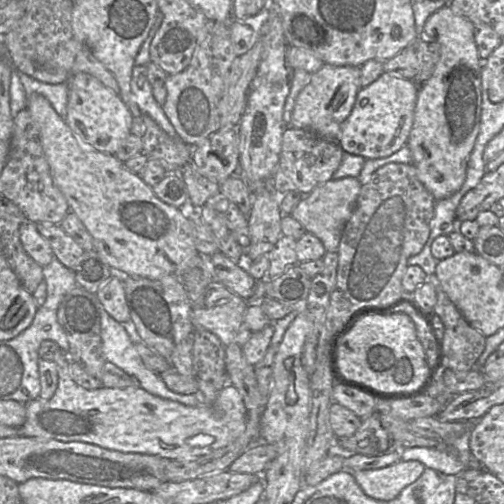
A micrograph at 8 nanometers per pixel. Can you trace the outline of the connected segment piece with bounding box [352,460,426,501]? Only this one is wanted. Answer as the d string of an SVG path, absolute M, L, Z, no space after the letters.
M399 461L380 469L354 471L353 477L363 492L379 501L390 501L425 471L423 463Z

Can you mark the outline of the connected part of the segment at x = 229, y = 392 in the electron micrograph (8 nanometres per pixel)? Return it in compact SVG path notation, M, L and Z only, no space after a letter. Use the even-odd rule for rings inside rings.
M52 340L40 344L40 360L54 361L58 368L58 386L54 395L47 400L34 399L25 403L26 420L19 427L19 436L55 439L63 442L81 441L121 452L134 452L159 456L164 459L187 461L222 448L245 430L246 407L240 392L231 384L218 393L212 406L188 406L177 401L155 396L141 387L106 388L88 390L76 384L69 374L70 358Z

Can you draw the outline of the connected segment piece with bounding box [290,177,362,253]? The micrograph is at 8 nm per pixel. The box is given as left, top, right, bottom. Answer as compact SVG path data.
M357 178L330 179L306 195L290 216L297 220L307 233L319 238L327 252L336 253L344 227L354 211L361 188L362 184Z

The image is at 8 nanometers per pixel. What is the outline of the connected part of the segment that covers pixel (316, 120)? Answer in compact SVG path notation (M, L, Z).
M323 65L311 74L310 81L299 93L289 126L313 131L327 141L337 141L340 126L350 115L361 89L359 79L359 67Z

